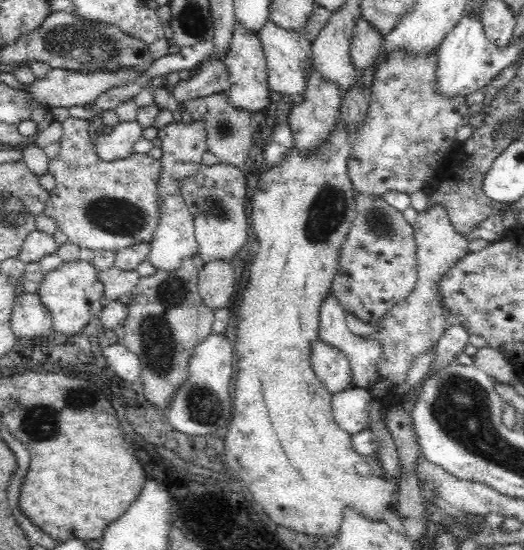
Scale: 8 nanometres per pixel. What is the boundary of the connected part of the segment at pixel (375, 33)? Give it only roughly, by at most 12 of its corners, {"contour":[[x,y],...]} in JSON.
{"contour":[[356,19],[350,59],[360,72],[374,63],[383,36],[367,19]]}

